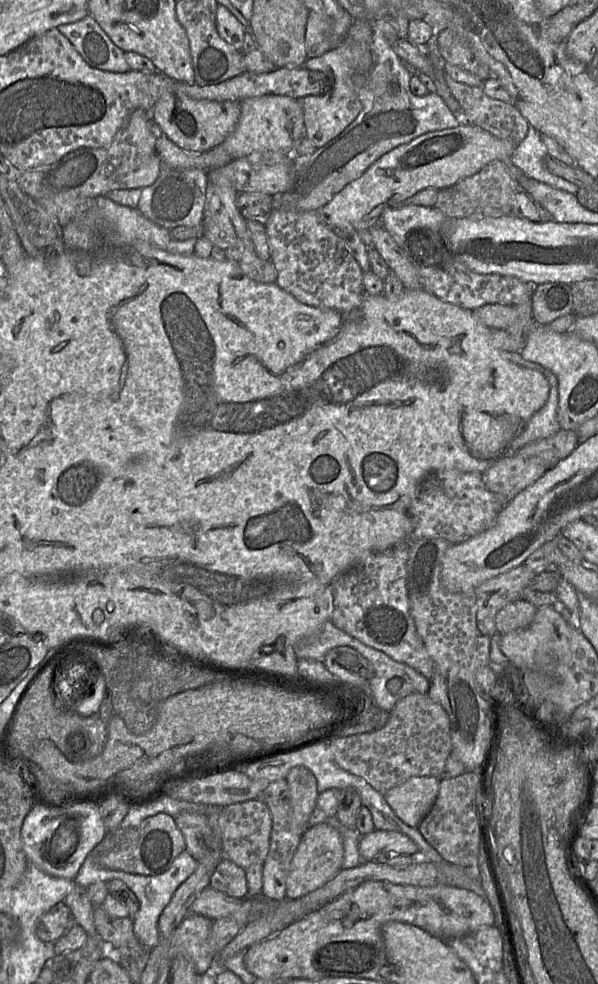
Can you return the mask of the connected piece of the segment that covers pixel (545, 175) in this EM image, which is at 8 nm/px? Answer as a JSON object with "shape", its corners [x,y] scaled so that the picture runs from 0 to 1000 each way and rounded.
{"shape":[[[885,126],[881,137],[855,159],[856,166],[885,181],[908,185],[928,192],[963,197],[968,193],[965,188],[920,176],[913,171],[910,163],[916,158],[916,153],[906,144],[905,138]]]}

